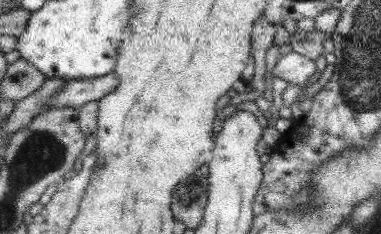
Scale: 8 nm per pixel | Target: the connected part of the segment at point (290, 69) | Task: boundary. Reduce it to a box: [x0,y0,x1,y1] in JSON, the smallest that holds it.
[270,51,316,85]

